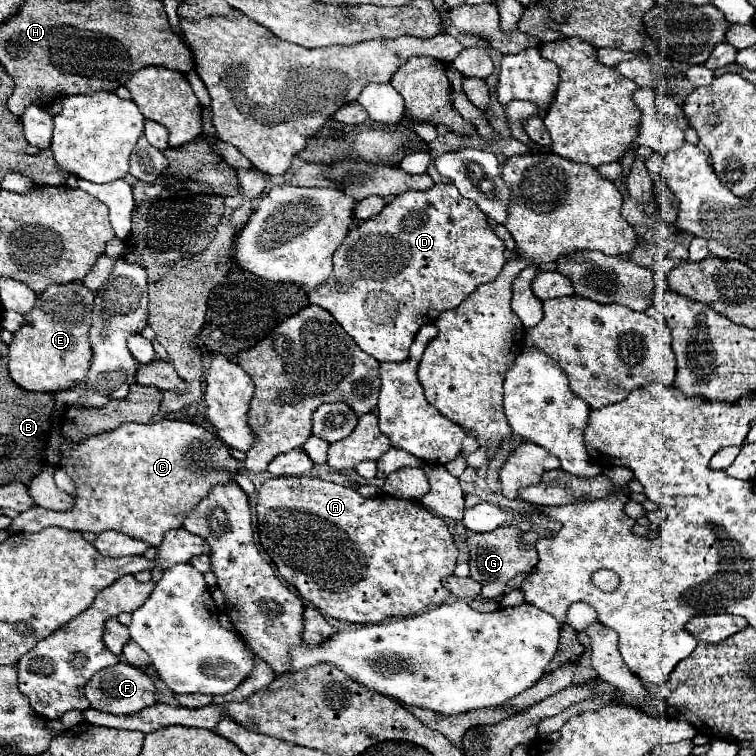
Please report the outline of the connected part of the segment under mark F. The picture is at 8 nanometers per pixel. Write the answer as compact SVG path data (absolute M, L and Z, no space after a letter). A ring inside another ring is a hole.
M119 662L111 668L99 670L89 680L89 684L85 684L85 696L91 702L91 708L101 710L101 712L109 712L109 714L135 714L143 708L149 708L149 706L157 704L155 694L157 694L155 680L151 676L147 676L143 670L129 666L125 662Z

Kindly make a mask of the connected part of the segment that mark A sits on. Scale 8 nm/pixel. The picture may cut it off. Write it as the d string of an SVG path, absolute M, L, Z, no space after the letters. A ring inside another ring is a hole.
M279 476L279 478L269 478L265 480L265 484L259 490L259 500L257 500L257 520L259 520L259 538L263 548L267 550L267 554L271 556L271 560L275 562L279 574L297 588L297 592L311 602L315 608L319 608L323 614L331 616L331 618L339 618L345 622L353 622L353 624L373 624L373 622L383 622L387 618L393 616L413 616L413 614L421 614L433 606L445 604L451 600L451 594L443 588L441 580L453 574L457 556L459 556L459 548L455 546L455 538L449 532L447 524L443 518L439 518L437 514L429 512L421 502L413 502L413 500L399 500L393 496L385 496L379 494L375 498L363 498L357 494L357 490L349 488L349 486L339 486L333 482L325 482L319 478L297 478L297 476Z

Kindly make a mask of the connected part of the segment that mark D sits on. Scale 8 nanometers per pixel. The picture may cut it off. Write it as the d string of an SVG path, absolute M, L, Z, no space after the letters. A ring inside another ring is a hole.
M435 184L423 192L403 192L375 218L359 224L333 256L333 274L325 284L309 292L309 302L325 308L355 340L355 344L379 362L403 362L421 326L433 324L441 312L457 308L477 286L493 282L505 264L503 240L489 226L477 204L463 198L453 184Z

